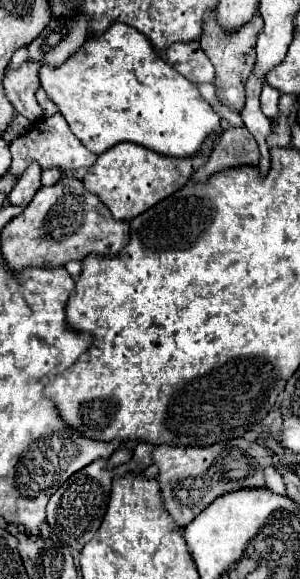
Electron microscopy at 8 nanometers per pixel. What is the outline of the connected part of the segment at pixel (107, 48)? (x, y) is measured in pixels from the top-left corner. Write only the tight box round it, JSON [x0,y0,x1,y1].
[39,23,223,157]

